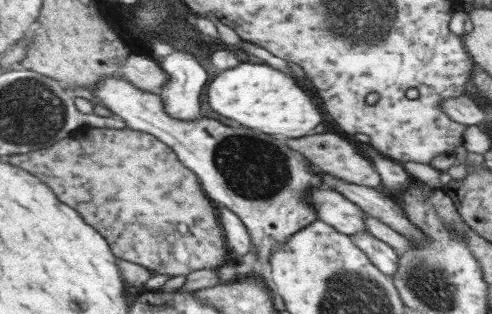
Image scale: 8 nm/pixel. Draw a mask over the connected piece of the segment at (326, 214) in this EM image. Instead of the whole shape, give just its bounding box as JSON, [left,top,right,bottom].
[307,189,365,235]

